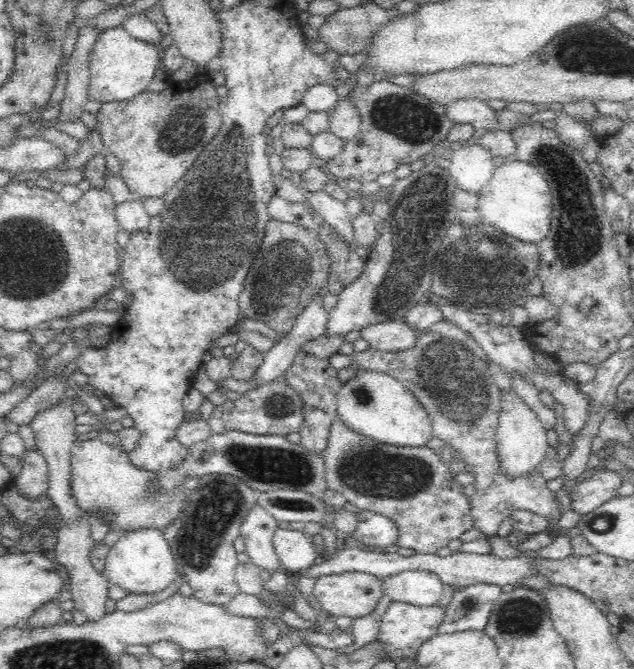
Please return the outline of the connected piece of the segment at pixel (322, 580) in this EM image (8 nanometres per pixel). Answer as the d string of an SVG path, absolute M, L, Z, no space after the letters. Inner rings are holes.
M343 572L342 574L326 574L318 576L312 595L328 614L348 616L352 620L369 615L374 607L385 602L382 582L370 574L359 572Z

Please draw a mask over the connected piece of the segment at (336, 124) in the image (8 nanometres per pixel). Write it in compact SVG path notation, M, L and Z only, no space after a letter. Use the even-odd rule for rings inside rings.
M351 83L347 91L348 96L337 103L329 116L328 131L344 141L352 140L361 128L360 113L349 97L353 88L354 83Z

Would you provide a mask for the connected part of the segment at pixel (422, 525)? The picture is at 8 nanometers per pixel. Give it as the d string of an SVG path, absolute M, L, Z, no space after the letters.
M336 418L330 427L328 446L322 452L325 482L328 490L340 492L346 501L356 508L382 514L390 518L398 528L400 536L397 544L402 548L412 548L416 554L436 554L440 548L448 546L450 540L460 539L462 534L474 527L470 515L470 500L463 494L463 487L454 481L449 463L443 462L434 450L428 447L401 448L390 444L379 444L374 440L354 433L344 421Z

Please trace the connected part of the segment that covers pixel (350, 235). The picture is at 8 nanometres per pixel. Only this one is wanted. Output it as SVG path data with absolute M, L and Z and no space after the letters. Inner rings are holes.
M325 191L305 192L306 203L312 207L318 218L323 218L347 244L354 240L353 217L346 208L345 201L336 199Z

